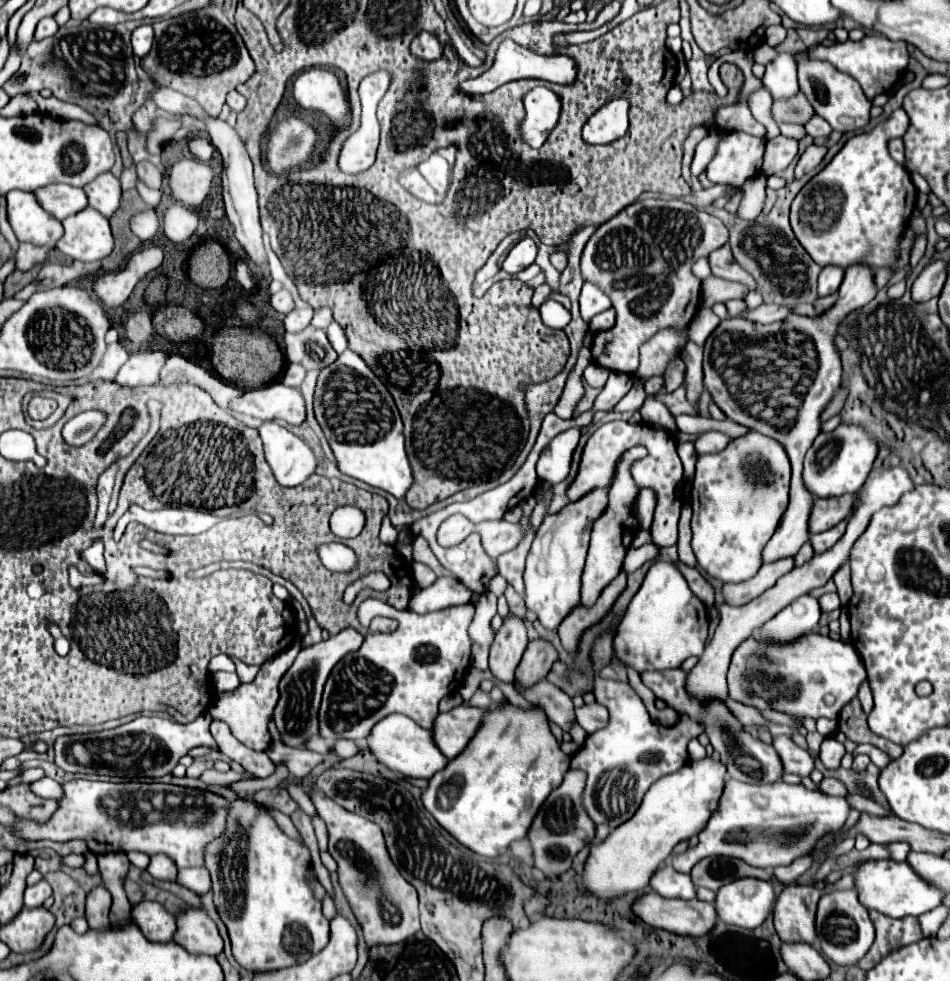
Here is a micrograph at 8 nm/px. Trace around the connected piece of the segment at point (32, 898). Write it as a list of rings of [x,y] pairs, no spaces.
[[[42,878],[38,884],[26,888],[26,892],[24,892],[24,906],[26,906],[26,908],[42,906],[42,902],[44,902],[48,896],[52,896],[52,888],[50,888],[50,884]]]

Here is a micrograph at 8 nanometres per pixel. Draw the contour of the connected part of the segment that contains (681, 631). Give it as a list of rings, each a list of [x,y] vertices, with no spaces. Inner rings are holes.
[[[658,558],[640,590],[628,604],[616,638],[614,648],[622,664],[634,666],[638,672],[644,670],[668,670],[678,668],[690,656],[700,656],[704,652],[708,638],[708,614],[704,604],[690,594],[688,582],[674,562]]]

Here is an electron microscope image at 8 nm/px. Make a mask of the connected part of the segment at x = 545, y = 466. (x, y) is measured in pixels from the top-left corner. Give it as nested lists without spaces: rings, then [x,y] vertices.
[[[572,428],[572,430],[566,430],[562,434],[554,436],[554,440],[542,450],[542,456],[539,457],[536,464],[536,472],[541,481],[568,478],[572,454],[578,446],[578,438],[580,438],[578,428]]]

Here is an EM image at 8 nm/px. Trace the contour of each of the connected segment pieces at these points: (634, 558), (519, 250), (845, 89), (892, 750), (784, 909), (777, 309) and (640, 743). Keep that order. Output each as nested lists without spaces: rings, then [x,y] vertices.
[[[644,544],[644,546],[636,548],[636,550],[630,550],[630,554],[626,554],[622,568],[624,568],[626,574],[632,574],[632,572],[636,572],[644,562],[648,562],[648,560],[652,560],[652,558],[656,558],[656,556],[658,556],[658,548],[656,548],[654,544]]]
[[[522,238],[506,256],[506,260],[502,262],[502,268],[508,272],[508,274],[516,274],[524,268],[528,268],[534,258],[536,258],[536,244],[532,238]]]
[[[796,54],[796,60],[798,60],[800,88],[806,92],[816,114],[822,116],[836,132],[856,132],[870,124],[872,102],[864,96],[862,88],[856,84],[854,78],[844,76],[842,72],[838,72],[834,66],[826,62],[808,60],[806,54]]]
[[[854,698],[854,702],[846,704],[846,708],[840,712],[838,716],[838,730],[846,734],[846,738],[850,738],[856,744],[868,742],[874,744],[876,748],[880,748],[882,752],[886,752],[892,760],[898,760],[902,754],[902,746],[898,744],[890,744],[890,740],[882,740],[880,736],[874,736],[866,724],[866,714],[860,708],[860,702]]]
[[[854,873],[846,874],[838,882],[827,884],[826,890],[816,890],[814,886],[792,884],[782,890],[774,904],[774,928],[782,942],[786,944],[814,944],[816,940],[816,904],[822,894],[834,890],[854,887]]]
[[[762,304],[756,310],[746,312],[744,316],[748,320],[754,320],[754,322],[770,324],[770,322],[780,322],[780,320],[784,320],[790,314],[792,314],[792,308],[790,306],[784,306],[784,304],[782,306],[778,306],[778,304]]]
[[[596,678],[592,692],[596,702],[608,708],[610,720],[602,730],[586,738],[584,746],[572,756],[570,768],[586,772],[586,786],[582,792],[586,814],[594,824],[608,824],[614,830],[634,816],[644,794],[656,780],[678,772],[688,762],[686,744],[700,736],[704,728],[688,716],[682,716],[680,724],[672,728],[652,722],[644,702],[628,682]]]

